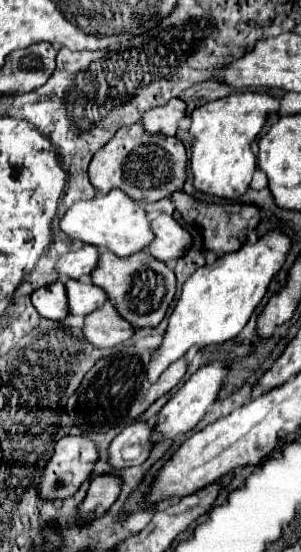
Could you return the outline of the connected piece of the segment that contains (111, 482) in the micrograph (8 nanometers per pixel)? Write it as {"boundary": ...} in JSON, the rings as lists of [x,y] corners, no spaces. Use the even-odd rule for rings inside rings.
{"boundary":[[[103,473],[91,479],[85,501],[79,505],[83,515],[103,515],[121,493],[123,479],[115,473]]]}

